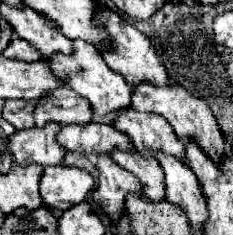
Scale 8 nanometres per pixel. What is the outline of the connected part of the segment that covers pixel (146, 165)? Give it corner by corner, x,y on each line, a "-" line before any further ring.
115,152
115,156
111,156
121,168
125,168
127,172
135,174
139,178
139,182
143,184
143,194
151,200
151,202
159,202
165,200
165,176
163,170
159,166
157,160
145,158
139,152

